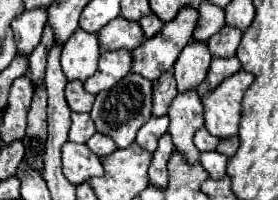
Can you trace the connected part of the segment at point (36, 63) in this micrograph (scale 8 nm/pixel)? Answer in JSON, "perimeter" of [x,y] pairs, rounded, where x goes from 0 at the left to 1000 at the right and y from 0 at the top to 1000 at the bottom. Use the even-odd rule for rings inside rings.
{"perimeter":[[[165,120],[158,140],[158,180],[151,210],[122,240],[122,260],[108,270],[101,310],[108,310],[108,400],[122,420],[151,420],[158,430],[158,360],[165,360],[165,260],[194,230],[194,170],[180,150],[180,130]]]}

